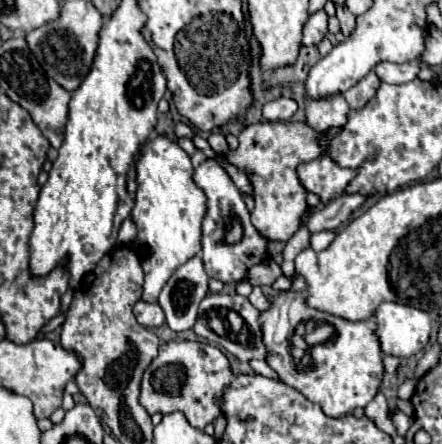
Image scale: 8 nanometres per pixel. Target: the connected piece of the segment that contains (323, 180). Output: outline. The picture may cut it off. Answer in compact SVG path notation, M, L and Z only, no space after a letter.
M328 156L298 166L298 176L304 188L318 194L324 204L340 196L344 192L344 186L354 178L354 174L354 170L336 166Z

